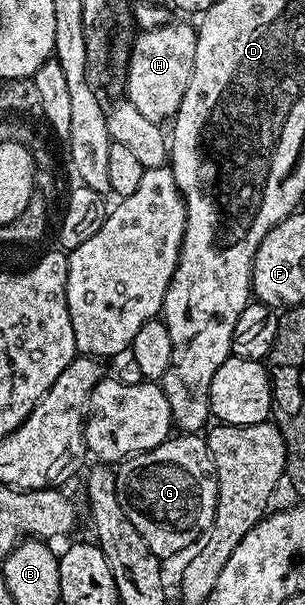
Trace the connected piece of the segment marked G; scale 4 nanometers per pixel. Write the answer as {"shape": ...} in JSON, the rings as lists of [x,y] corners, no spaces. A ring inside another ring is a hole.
{"shape":[[[182,432],[177,436],[125,459],[116,470],[116,496],[120,496],[120,508],[124,508],[124,516],[132,520],[136,532],[144,536],[144,544],[148,544],[159,560],[167,560],[181,550],[189,551],[205,535],[214,525],[218,499],[214,461],[210,458],[205,437],[198,432]]]}

